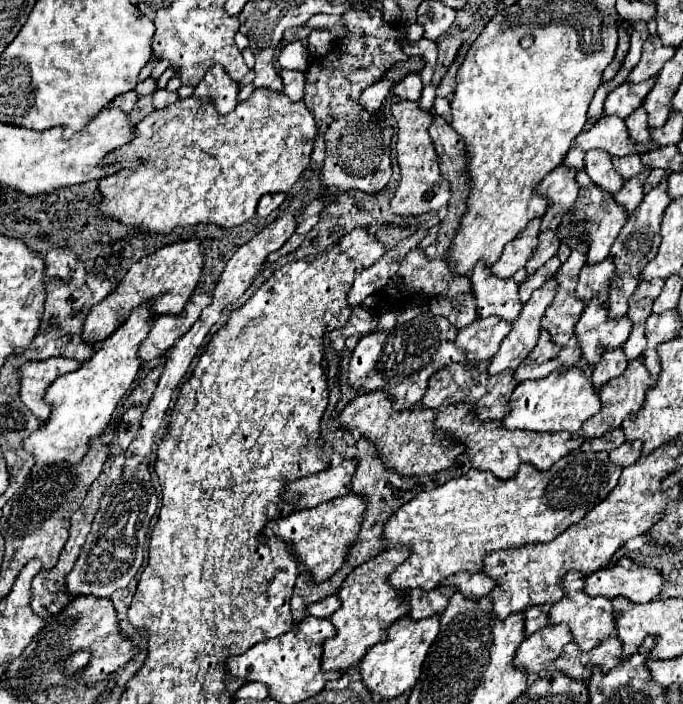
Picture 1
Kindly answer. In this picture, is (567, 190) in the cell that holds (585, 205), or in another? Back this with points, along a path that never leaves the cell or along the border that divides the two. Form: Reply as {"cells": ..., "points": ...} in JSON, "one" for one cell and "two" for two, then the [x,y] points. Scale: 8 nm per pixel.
{"cells":"two","points":[[556,228],[559,226],[559,223],[562,223],[563,215],[568,214],[577,200],[579,182],[575,181],[575,179],[579,169]]}

